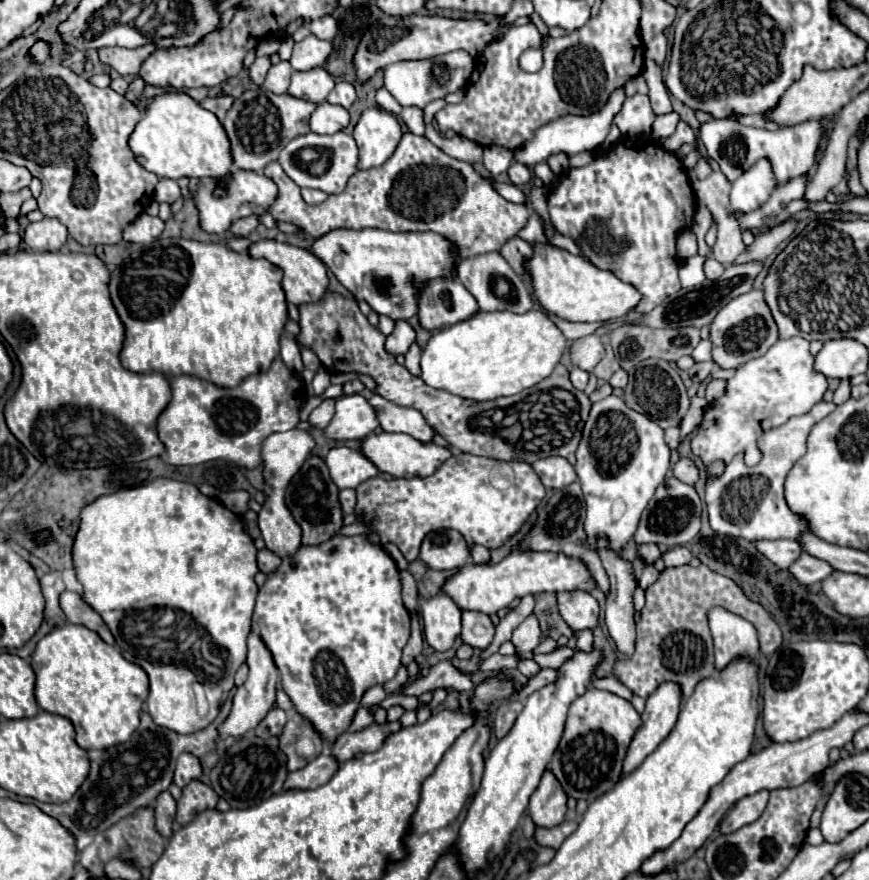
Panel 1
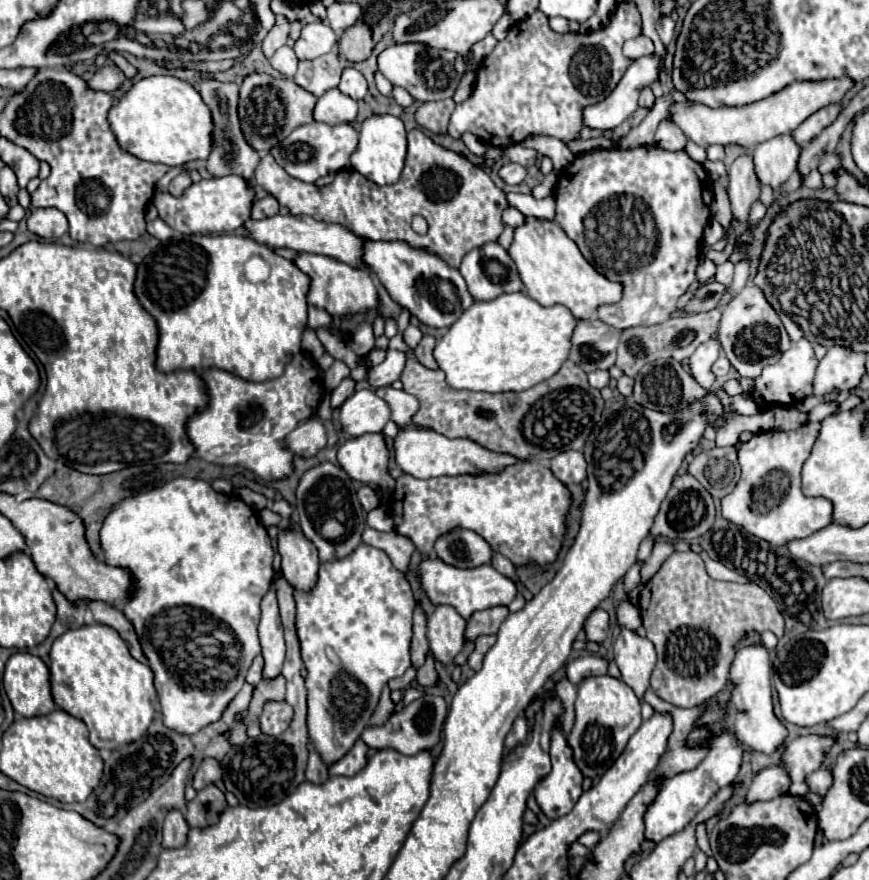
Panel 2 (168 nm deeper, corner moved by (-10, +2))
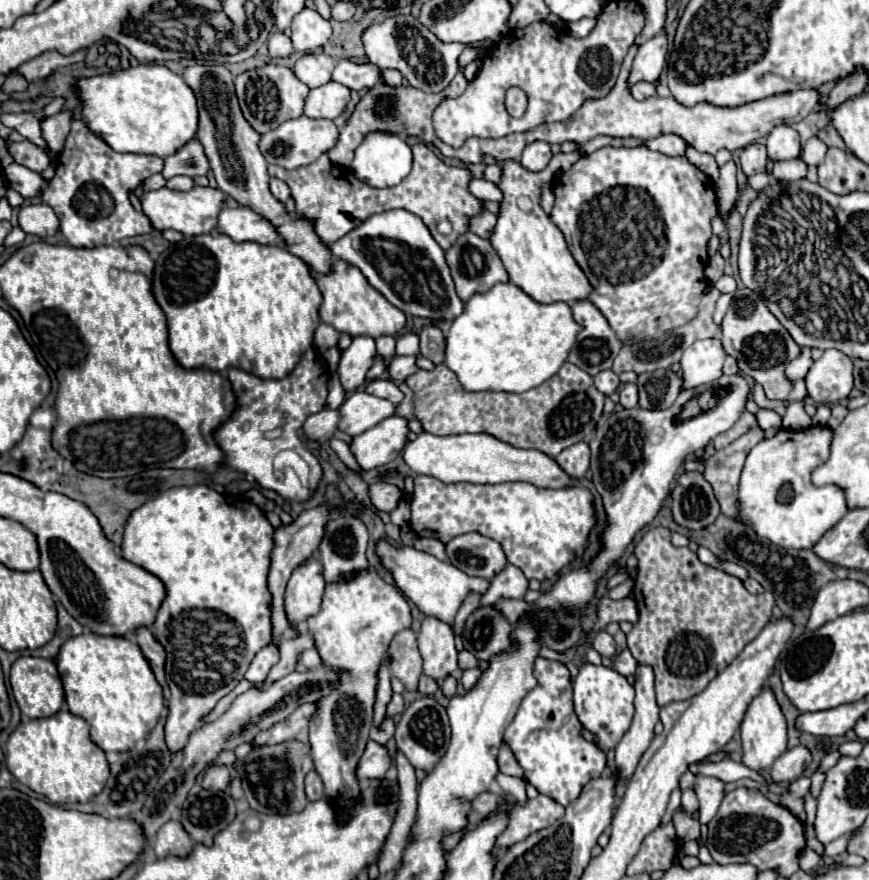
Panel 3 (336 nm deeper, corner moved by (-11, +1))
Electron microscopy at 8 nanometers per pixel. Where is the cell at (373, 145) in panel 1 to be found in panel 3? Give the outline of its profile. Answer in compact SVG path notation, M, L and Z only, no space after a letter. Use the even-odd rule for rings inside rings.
M373 132L355 150L351 170L373 188L397 186L411 172L411 148L399 136Z

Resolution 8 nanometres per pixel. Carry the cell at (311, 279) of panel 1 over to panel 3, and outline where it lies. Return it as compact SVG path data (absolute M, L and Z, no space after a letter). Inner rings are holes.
M335 260L331 274L319 276L317 272L313 272L313 276L317 278L317 284L323 294L323 304L319 308L321 320L325 324L331 324L337 332L345 332L349 336L379 338L379 336L395 336L405 328L407 322L405 314L397 310L391 302L385 302L385 296L373 290L373 286L365 282L365 276L355 266Z

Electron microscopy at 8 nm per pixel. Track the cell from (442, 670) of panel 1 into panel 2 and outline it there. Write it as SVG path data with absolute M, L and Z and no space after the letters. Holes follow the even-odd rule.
M490 607L474 613L468 619L466 641L474 641L480 635L496 635L506 617L508 617L508 607Z

